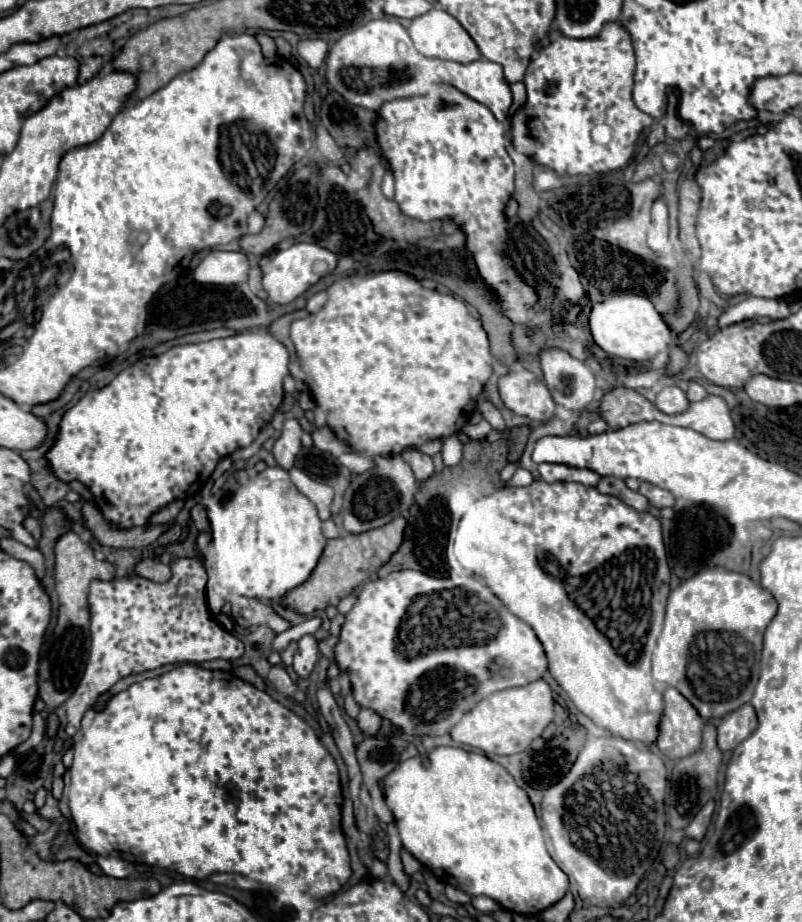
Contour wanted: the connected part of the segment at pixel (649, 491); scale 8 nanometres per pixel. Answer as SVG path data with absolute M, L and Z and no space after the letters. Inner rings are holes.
M642 482L640 488L638 488L638 492L640 492L642 496L648 498L650 506L656 506L656 508L674 506L674 502L676 502L676 498L674 498L668 490L662 490L662 488L654 486L654 484L646 484L646 482Z

